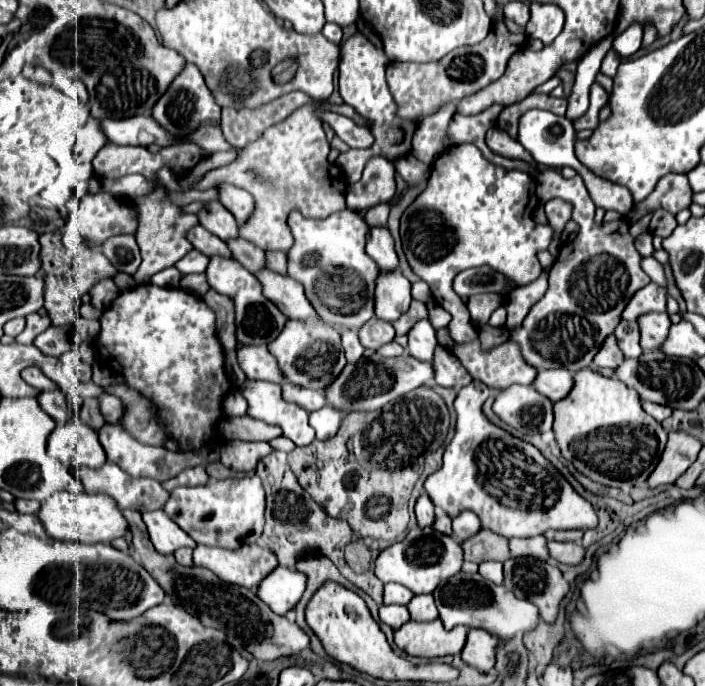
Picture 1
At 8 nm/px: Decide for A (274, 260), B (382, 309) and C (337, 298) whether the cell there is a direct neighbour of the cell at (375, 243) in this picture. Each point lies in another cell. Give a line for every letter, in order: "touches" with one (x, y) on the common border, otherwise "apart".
A: apart
B: touches (388, 271)
C: touches (367, 252)

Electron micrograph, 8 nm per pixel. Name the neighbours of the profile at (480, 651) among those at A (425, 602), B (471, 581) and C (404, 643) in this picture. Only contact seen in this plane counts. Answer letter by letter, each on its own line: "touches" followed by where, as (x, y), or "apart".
A: apart
B: touches (486, 631)
C: touches (465, 642)

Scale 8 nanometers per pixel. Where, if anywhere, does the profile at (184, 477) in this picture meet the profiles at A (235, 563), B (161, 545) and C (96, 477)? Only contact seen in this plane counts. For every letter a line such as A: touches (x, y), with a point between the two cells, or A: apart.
A: apart
B: apart
C: touches (164, 488)

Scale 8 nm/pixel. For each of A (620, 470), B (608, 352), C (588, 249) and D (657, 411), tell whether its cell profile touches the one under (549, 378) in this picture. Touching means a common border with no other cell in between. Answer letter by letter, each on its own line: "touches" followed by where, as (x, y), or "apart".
A: touches (569, 392)
B: apart
C: touches (556, 368)
D: apart

